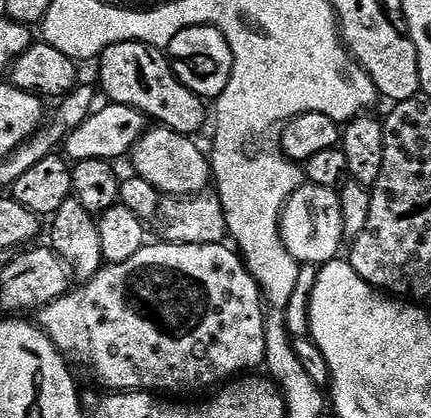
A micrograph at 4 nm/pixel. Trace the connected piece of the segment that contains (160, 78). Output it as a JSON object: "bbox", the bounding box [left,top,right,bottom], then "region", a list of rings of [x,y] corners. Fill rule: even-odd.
{"bbox":[99,41,206,135],"region":[[[141,41],[115,43],[107,47],[99,58],[101,64],[100,92],[106,93],[115,105],[126,105],[143,111],[158,126],[177,133],[197,135],[205,125],[206,102],[198,93],[192,93],[173,73],[169,58],[153,45]],[[157,120],[157,121],[156,121]]]}

